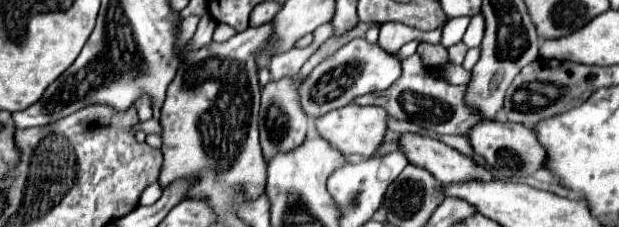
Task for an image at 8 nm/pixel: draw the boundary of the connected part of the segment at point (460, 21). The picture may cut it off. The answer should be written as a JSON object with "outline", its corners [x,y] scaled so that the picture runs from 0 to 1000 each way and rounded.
{"outline":[[[738,75],[738,84],[725,84],[722,110],[716,119],[716,163],[712,163],[712,198],[716,207],[725,207],[732,198],[735,181],[745,181],[748,172],[748,145],[758,110],[761,75]]]}

